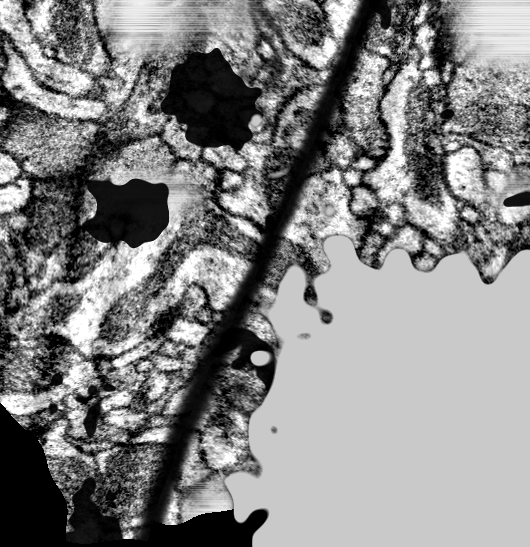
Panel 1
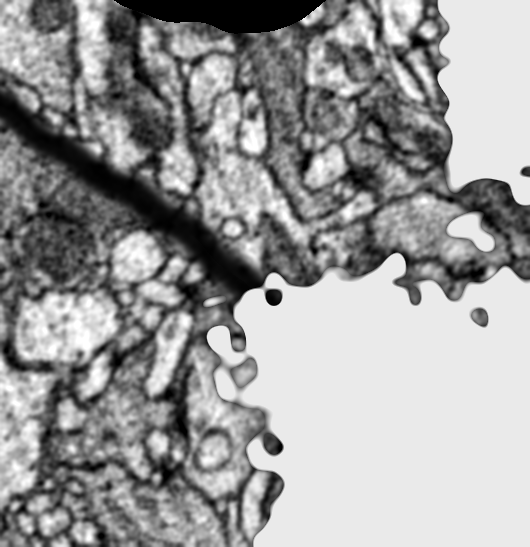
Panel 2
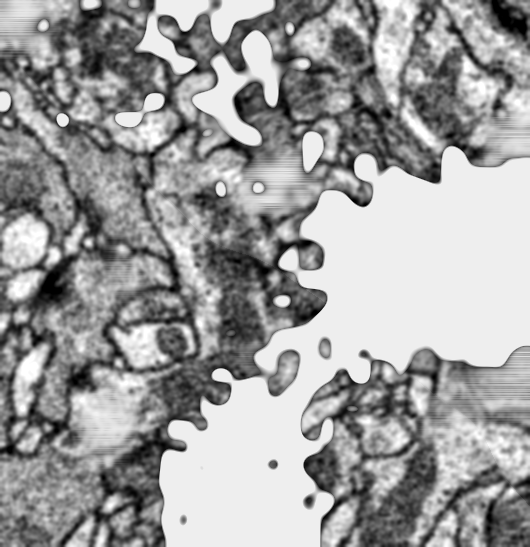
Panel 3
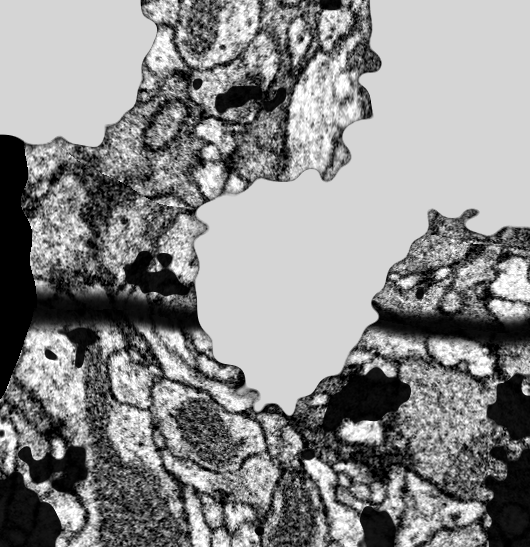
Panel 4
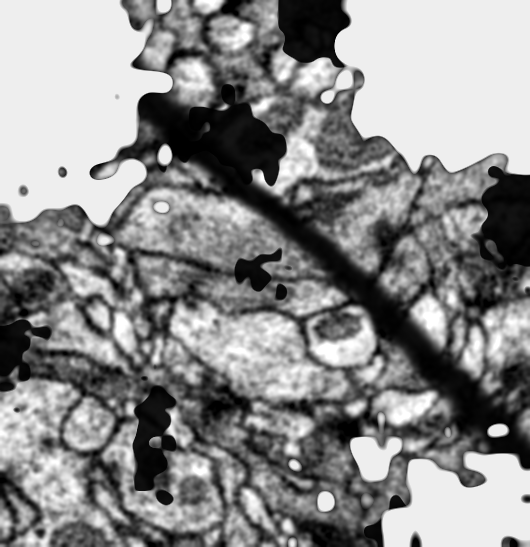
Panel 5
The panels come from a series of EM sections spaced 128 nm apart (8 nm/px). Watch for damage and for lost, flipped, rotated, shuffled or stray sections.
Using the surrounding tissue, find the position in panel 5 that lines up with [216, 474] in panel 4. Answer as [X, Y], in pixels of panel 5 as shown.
[165, 529]

